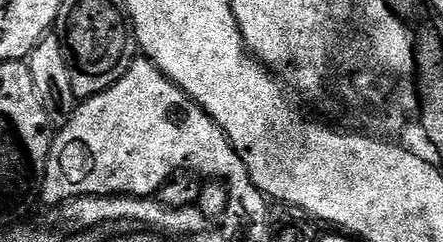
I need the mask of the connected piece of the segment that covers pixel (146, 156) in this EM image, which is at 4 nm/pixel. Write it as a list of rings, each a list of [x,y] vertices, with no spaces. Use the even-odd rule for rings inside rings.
[[[138,57],[111,89],[78,102],[69,124],[54,134],[40,202],[50,203],[50,208],[57,209],[73,201],[69,199],[153,197],[171,176],[183,170],[192,171],[205,181],[224,181],[236,198],[238,195],[245,199],[251,192],[247,165],[243,165],[223,129],[219,129],[213,118],[190,95],[183,93],[183,89],[173,84],[150,59]]]

